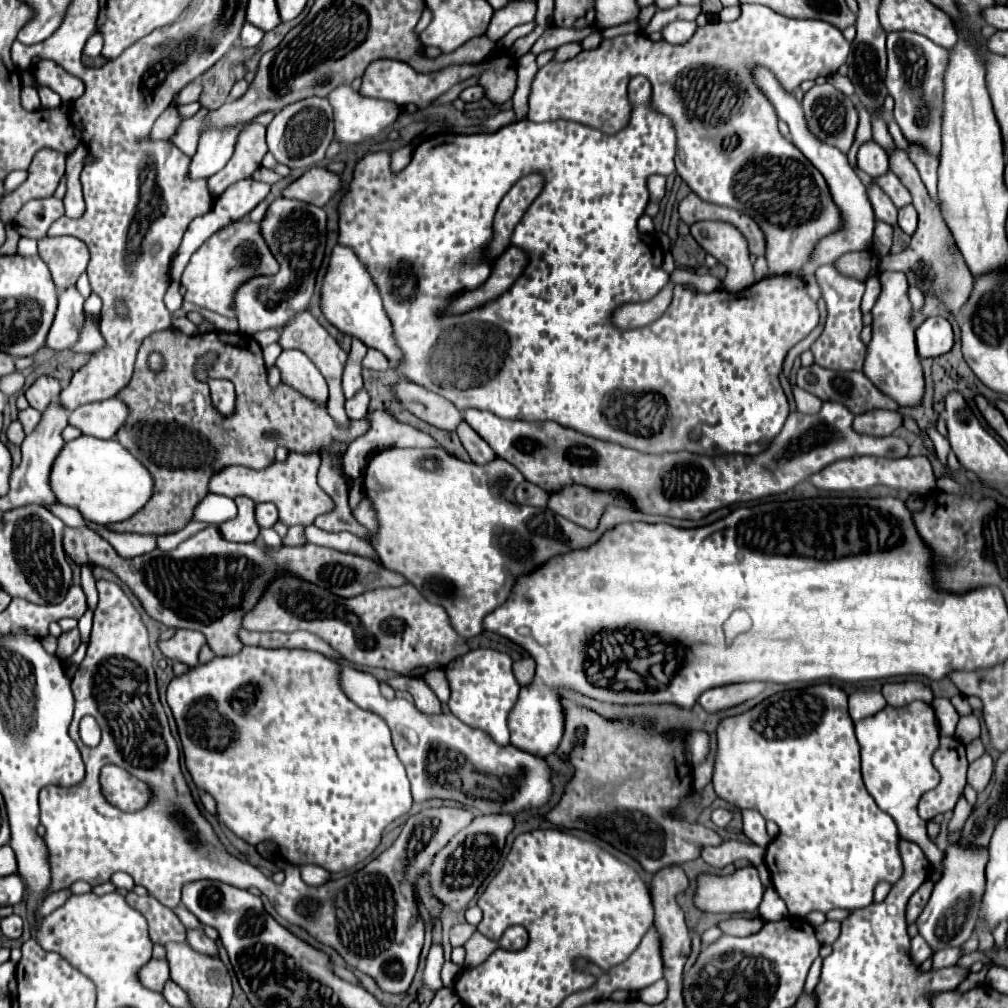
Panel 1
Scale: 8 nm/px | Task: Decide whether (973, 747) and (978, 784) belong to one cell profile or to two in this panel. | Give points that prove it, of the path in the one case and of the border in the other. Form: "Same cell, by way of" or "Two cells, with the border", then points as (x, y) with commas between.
Two cells, with the border (968, 763), (973, 763), (975, 762), (975, 760), (978, 760), (988, 749)

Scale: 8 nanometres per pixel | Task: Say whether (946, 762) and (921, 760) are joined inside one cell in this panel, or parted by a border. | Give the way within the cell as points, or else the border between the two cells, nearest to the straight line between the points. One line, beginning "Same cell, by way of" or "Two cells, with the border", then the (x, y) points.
Two cells, with the border (920, 800), (925, 792), (933, 790), (940, 782), (939, 771), (936, 769), (936, 765), (932, 763), (932, 757), (940, 746), (940, 737)

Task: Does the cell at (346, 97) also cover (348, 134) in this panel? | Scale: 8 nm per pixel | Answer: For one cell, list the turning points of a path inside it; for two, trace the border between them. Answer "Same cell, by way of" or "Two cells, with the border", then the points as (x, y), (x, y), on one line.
Same cell, by way of (348, 115)

